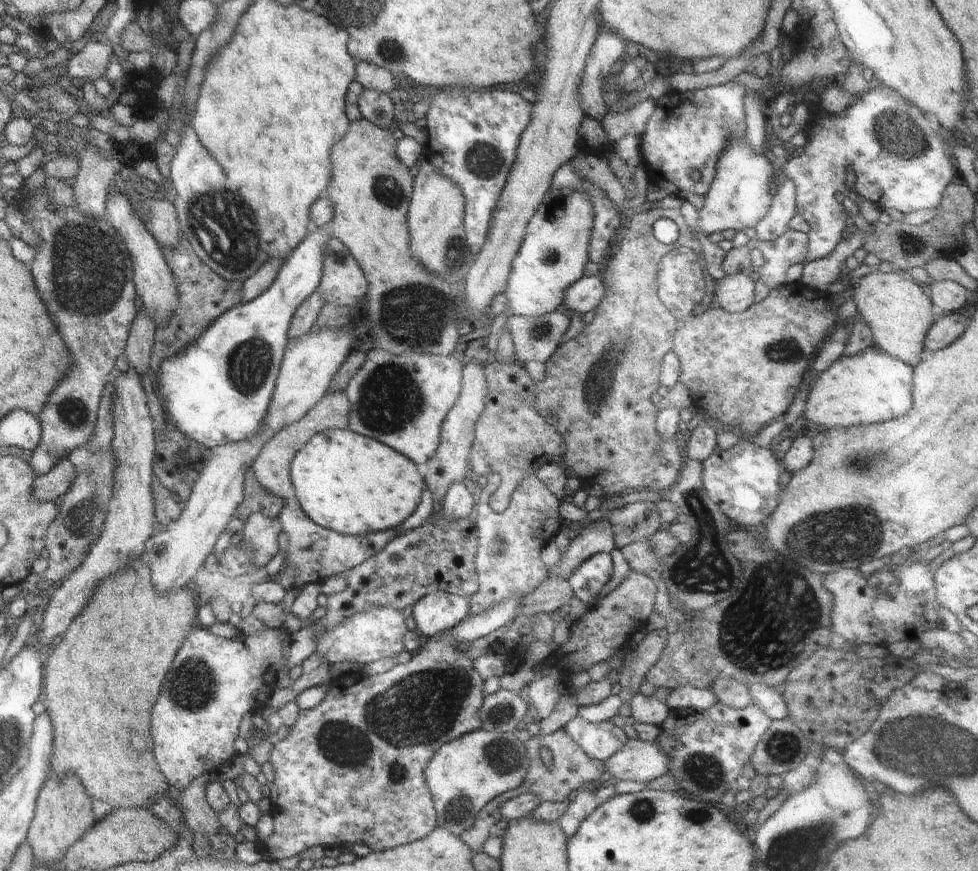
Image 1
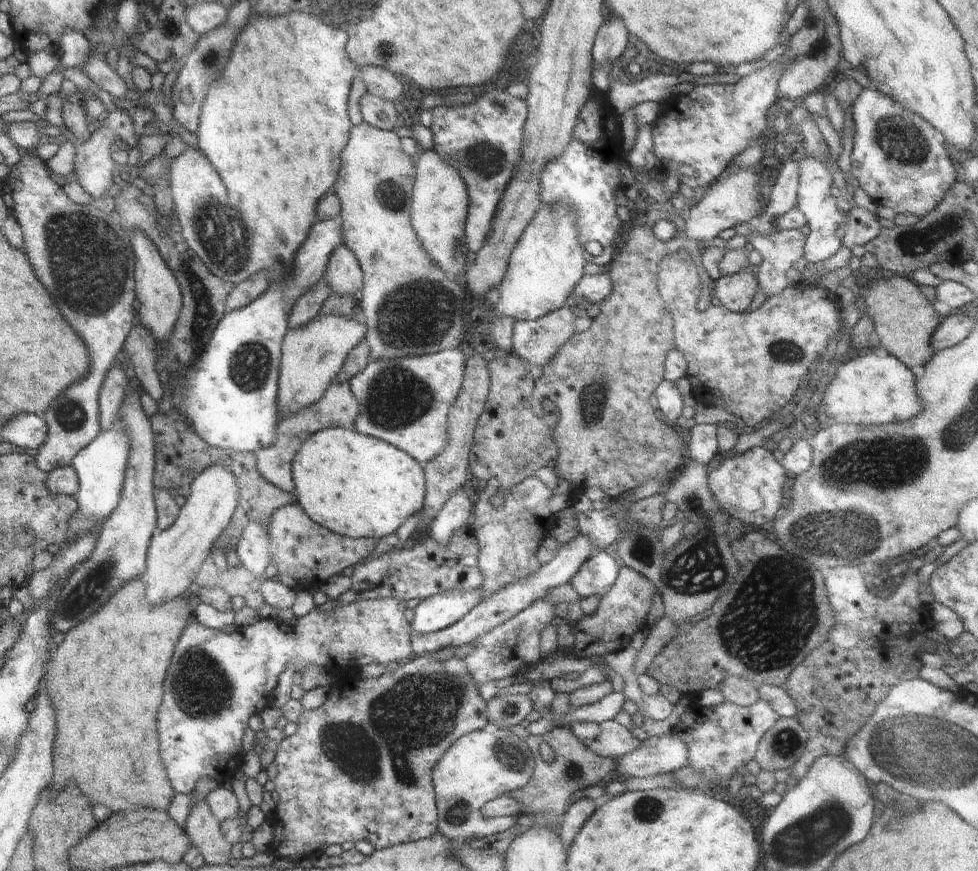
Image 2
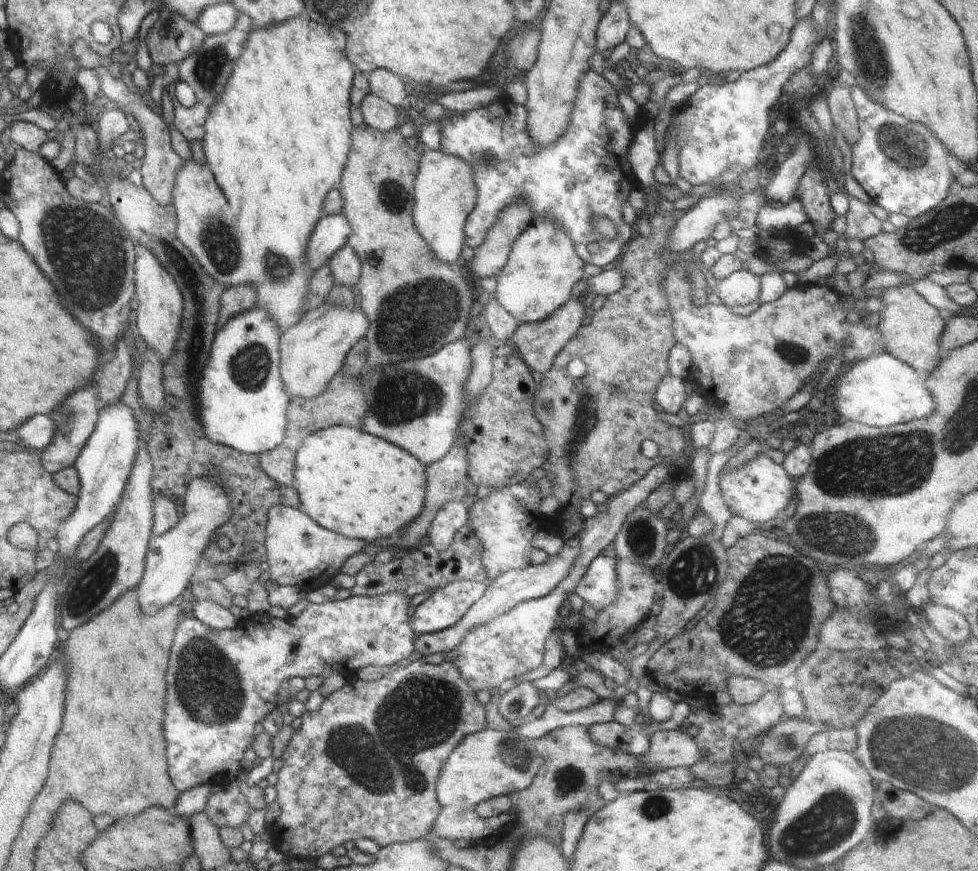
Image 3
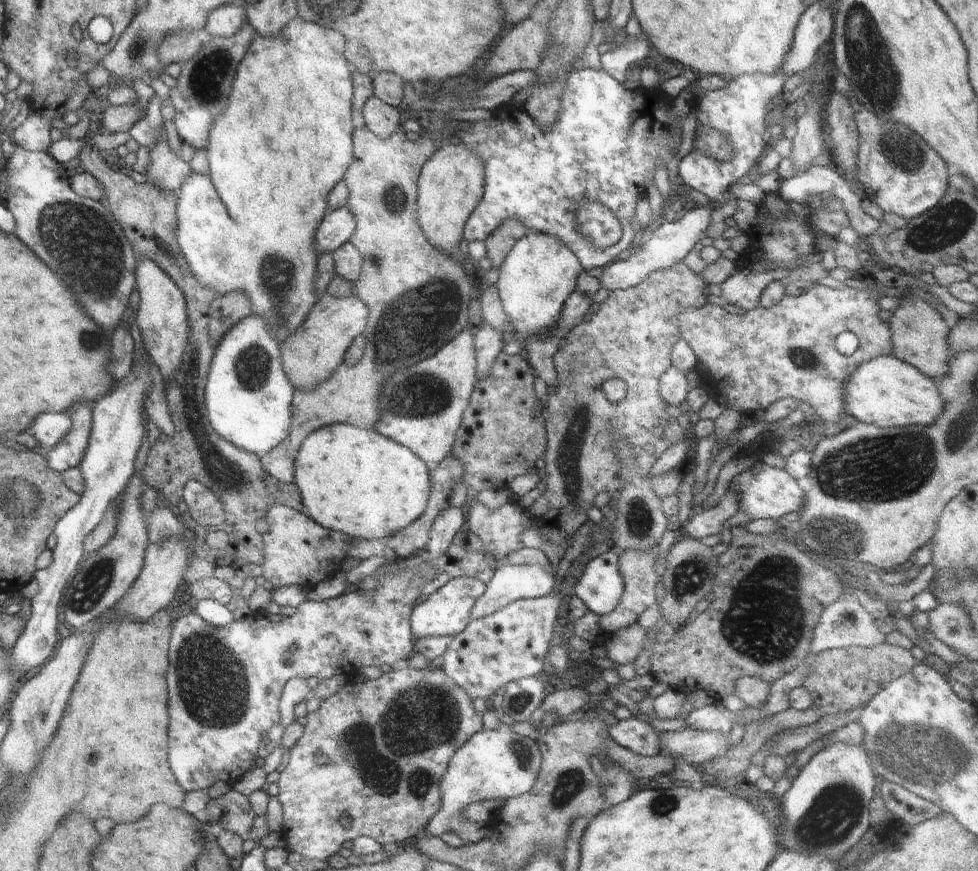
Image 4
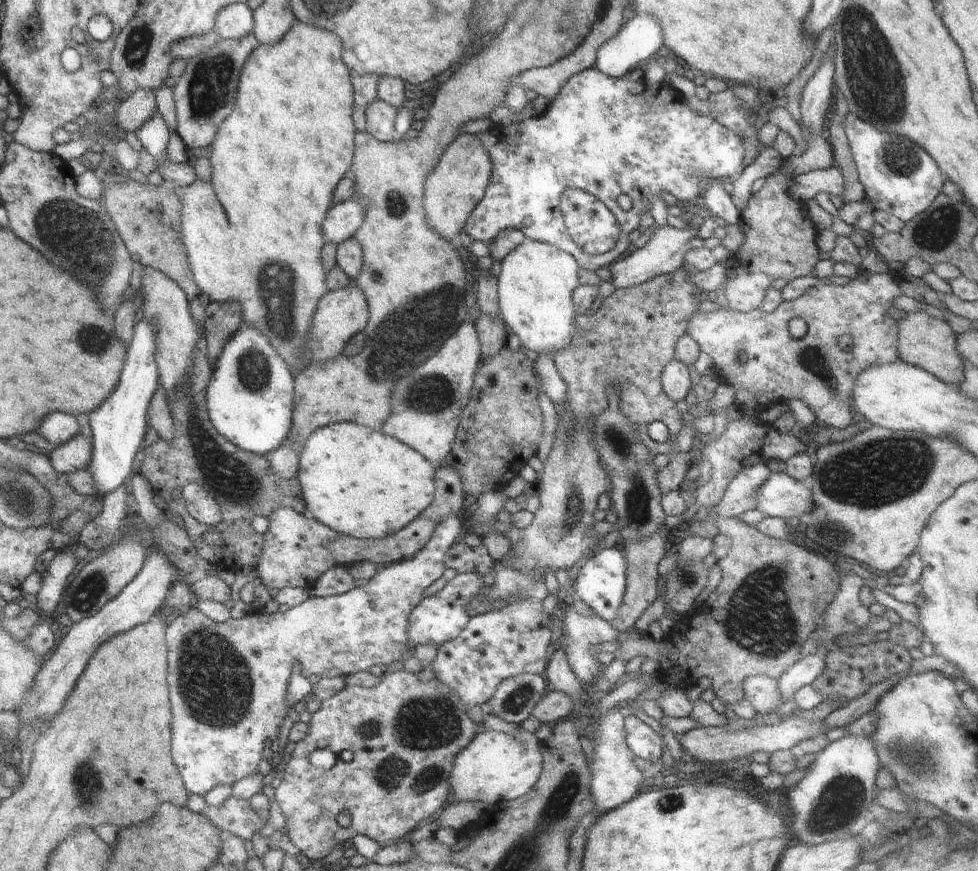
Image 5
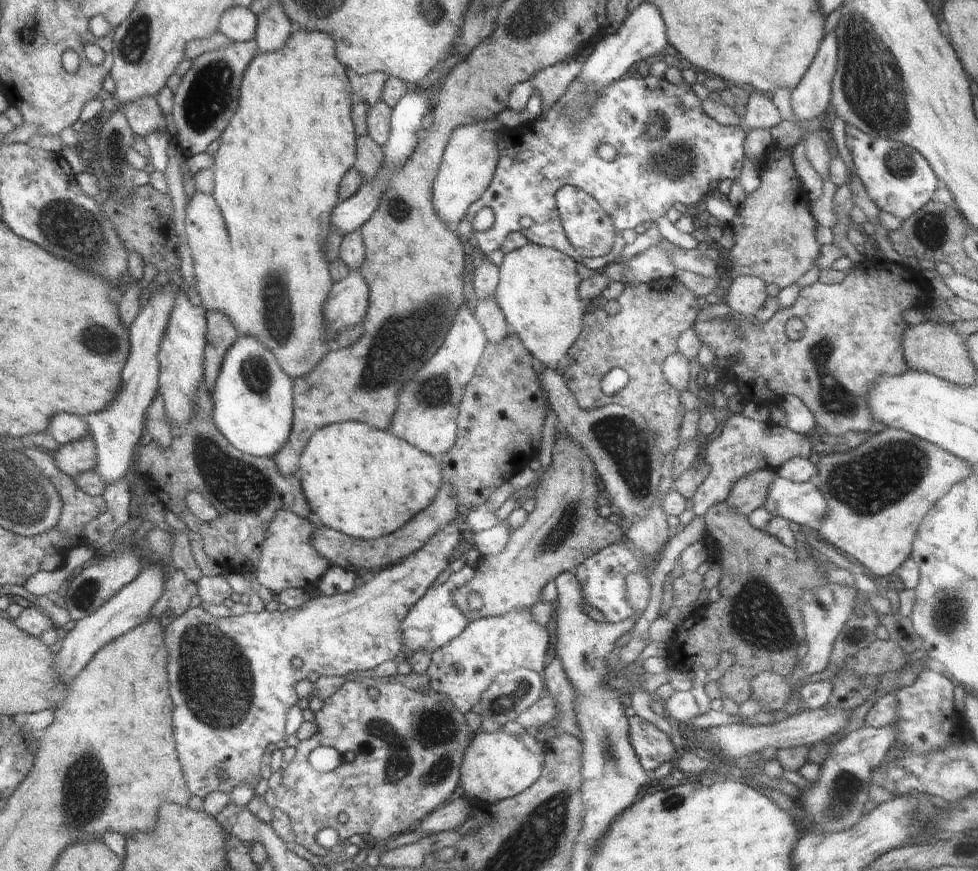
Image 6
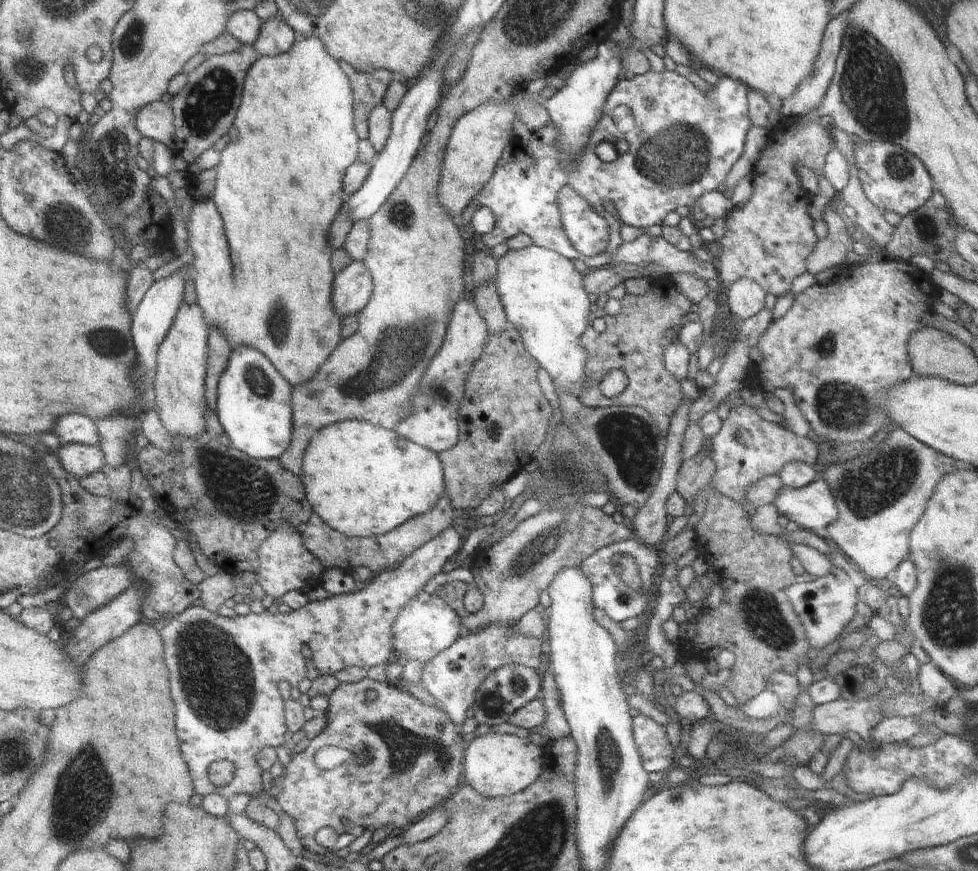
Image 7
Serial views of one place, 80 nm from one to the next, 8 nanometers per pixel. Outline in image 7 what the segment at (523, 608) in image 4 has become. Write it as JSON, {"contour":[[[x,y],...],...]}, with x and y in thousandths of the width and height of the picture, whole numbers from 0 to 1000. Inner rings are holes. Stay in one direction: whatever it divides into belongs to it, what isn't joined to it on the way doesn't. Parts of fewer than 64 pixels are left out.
{"contour":[[[503,716],[497,721],[489,721],[483,726],[473,727],[462,742],[446,751],[440,760],[431,765],[429,788],[444,800],[446,811],[454,815],[461,824],[464,834],[471,831],[474,822],[483,812],[487,792],[491,783],[507,767],[515,762],[530,762],[550,769],[553,763],[554,738],[557,734],[550,734],[532,728],[521,728],[519,719]]]}

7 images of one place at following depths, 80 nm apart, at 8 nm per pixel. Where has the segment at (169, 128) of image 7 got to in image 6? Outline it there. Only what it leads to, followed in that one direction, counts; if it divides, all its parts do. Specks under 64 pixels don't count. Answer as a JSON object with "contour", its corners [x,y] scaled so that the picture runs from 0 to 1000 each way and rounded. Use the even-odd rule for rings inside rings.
{"contour":[[[150,110],[143,113],[141,117],[135,117],[130,124],[130,135],[140,156],[168,152],[172,156],[173,163],[176,163],[177,157],[170,147],[168,129],[166,129],[166,124],[162,122],[162,117],[157,111]]]}

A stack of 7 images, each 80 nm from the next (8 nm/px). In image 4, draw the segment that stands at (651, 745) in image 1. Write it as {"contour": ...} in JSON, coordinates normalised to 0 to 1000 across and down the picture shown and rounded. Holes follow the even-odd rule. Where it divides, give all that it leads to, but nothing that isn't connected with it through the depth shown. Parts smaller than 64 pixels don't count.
{"contour":[[[697,837],[673,843],[675,863],[689,873],[697,868],[699,875],[707,878],[718,878],[731,868],[741,865],[748,854],[740,844],[726,839]]]}

